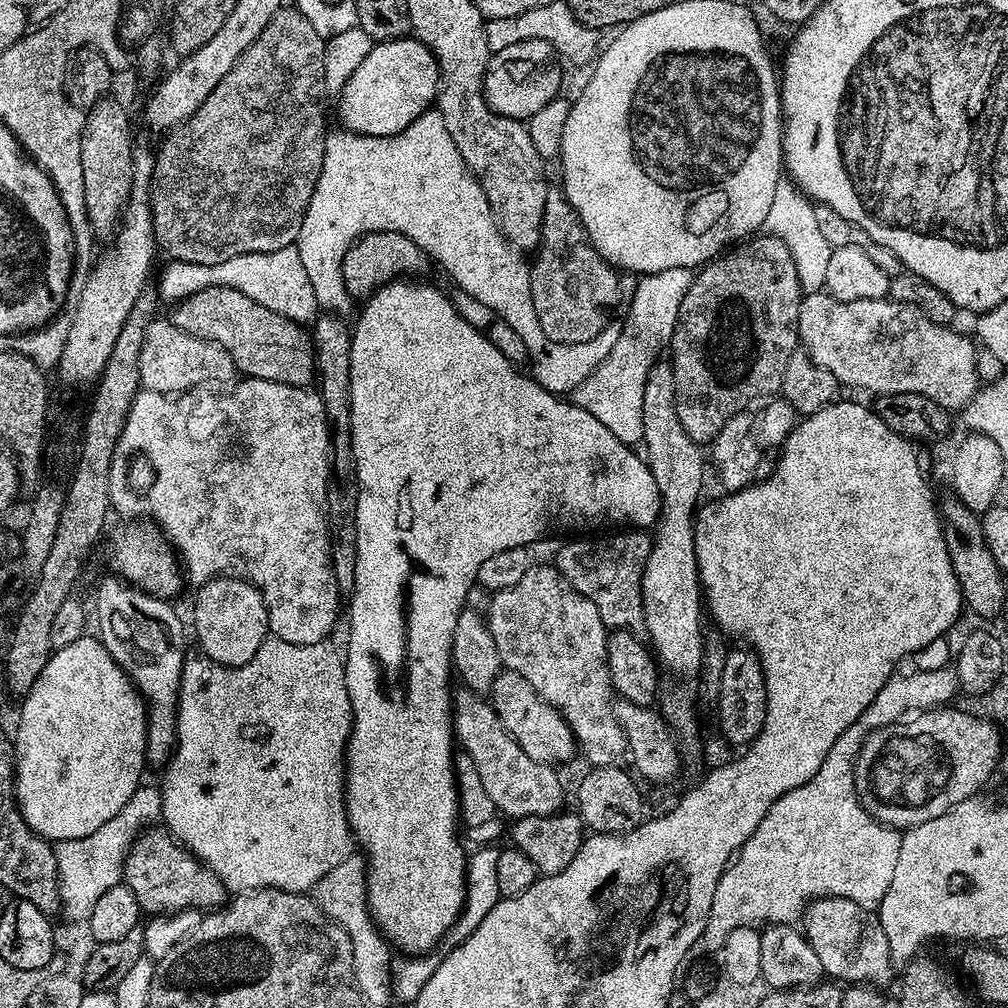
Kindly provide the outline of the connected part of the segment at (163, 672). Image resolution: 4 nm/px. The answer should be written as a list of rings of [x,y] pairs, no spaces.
[[[111,579],[96,592],[94,628],[96,624],[100,643],[144,697],[148,714],[147,763],[164,766],[176,748],[176,700],[180,697],[180,675],[186,655],[184,624],[169,601],[151,596],[127,580]]]

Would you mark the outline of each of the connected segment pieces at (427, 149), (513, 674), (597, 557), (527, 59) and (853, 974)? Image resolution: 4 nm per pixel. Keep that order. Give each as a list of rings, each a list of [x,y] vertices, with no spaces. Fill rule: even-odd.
[[[429,110],[420,115],[411,126],[408,127],[408,140],[376,140],[376,144],[372,144],[372,140],[356,140],[356,148],[336,148],[336,136],[328,132],[324,137],[324,161],[322,162],[322,170],[318,174],[318,182],[314,186],[314,194],[310,198],[310,206],[306,210],[306,214],[302,218],[302,230],[298,234],[294,247],[298,250],[298,254],[302,258],[302,266],[306,269],[306,274],[310,278],[310,286],[314,286],[314,298],[317,305],[325,313],[328,314],[345,314],[352,308],[354,304],[353,297],[349,296],[344,279],[342,278],[342,262],[346,250],[351,244],[364,235],[365,232],[397,232],[406,238],[413,240],[416,245],[423,250],[433,261],[436,260],[442,267],[448,271],[448,276],[461,288],[467,295],[467,299],[474,299],[484,302],[490,309],[494,310],[506,323],[514,328],[515,333],[522,338],[528,347],[528,360],[532,369],[530,375],[533,380],[537,380],[543,388],[557,394],[571,393],[573,388],[577,388],[580,383],[588,377],[595,368],[600,365],[606,358],[606,354],[610,354],[610,350],[614,346],[614,342],[618,342],[620,337],[621,325],[613,322],[607,324],[602,330],[602,334],[594,334],[594,338],[590,338],[586,342],[578,342],[577,344],[559,344],[546,336],[542,330],[542,322],[538,320],[538,314],[534,310],[534,298],[530,290],[530,264],[526,259],[523,260],[521,253],[513,249],[512,245],[504,239],[499,226],[496,225],[494,214],[490,210],[490,202],[486,202],[486,194],[482,190],[482,186],[476,181],[472,175],[472,169],[466,166],[466,162],[462,158],[462,154],[458,154],[458,146],[454,146],[454,138],[450,138],[450,133],[446,131],[446,122],[442,122],[442,114],[435,110]]]
[[[501,671],[492,684],[490,702],[499,715],[507,732],[514,737],[522,750],[536,762],[559,765],[577,755],[576,737],[569,730],[569,724],[552,704],[545,702],[533,686],[516,671]]]
[[[620,530],[617,536],[601,540],[572,540],[556,552],[554,567],[568,579],[602,614],[602,622],[612,630],[636,630],[644,623],[642,574],[652,549],[653,537],[644,530]]]
[[[527,40],[514,42],[506,50],[491,53],[488,69],[484,75],[484,97],[498,114],[521,122],[531,121],[552,100],[561,95],[560,83],[564,80],[561,53],[554,50],[550,42]]]
[[[837,896],[813,900],[802,917],[802,931],[808,937],[814,954],[818,954],[818,962],[822,962],[824,976],[833,981],[847,982],[852,986],[881,986],[894,973],[879,915],[860,908],[853,900]]]

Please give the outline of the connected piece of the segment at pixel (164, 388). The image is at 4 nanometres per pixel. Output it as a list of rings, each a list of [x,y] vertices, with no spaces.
[[[168,318],[153,320],[146,330],[138,370],[141,385],[149,392],[160,392],[164,396],[200,390],[205,386],[224,386],[216,384],[224,384],[231,376],[237,375],[236,363],[215,340],[203,340],[194,334],[186,334],[186,330],[174,326]]]

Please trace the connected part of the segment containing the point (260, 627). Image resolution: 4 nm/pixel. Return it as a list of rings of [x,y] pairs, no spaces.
[[[232,575],[215,576],[199,585],[195,589],[196,605],[192,608],[192,624],[196,627],[199,651],[227,668],[250,662],[270,635],[268,611],[260,589],[239,575]]]

